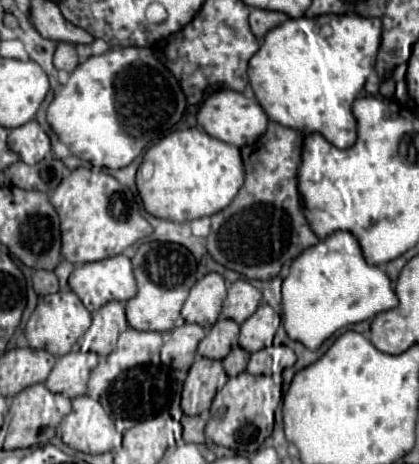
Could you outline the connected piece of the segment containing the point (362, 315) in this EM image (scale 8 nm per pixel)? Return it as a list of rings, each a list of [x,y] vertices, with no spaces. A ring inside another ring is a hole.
[[[335,231],[295,257],[291,273],[282,283],[281,294],[283,327],[291,339],[303,343],[307,349],[319,349],[335,331],[399,305],[387,273],[381,267],[365,263],[357,239],[347,231]]]

